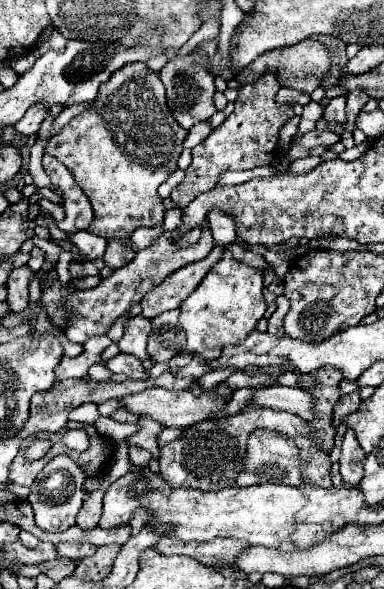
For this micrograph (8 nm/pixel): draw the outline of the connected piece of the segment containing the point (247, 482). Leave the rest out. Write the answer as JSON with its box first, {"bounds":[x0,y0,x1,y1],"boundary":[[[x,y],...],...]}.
{"bounds":[234,429,302,487],"boundary":[[[258,429],[248,439],[244,469],[238,473],[234,487],[250,487],[250,485],[266,485],[266,483],[274,483],[274,485],[300,485],[302,483],[300,469],[298,469],[298,447],[276,431]]]}

